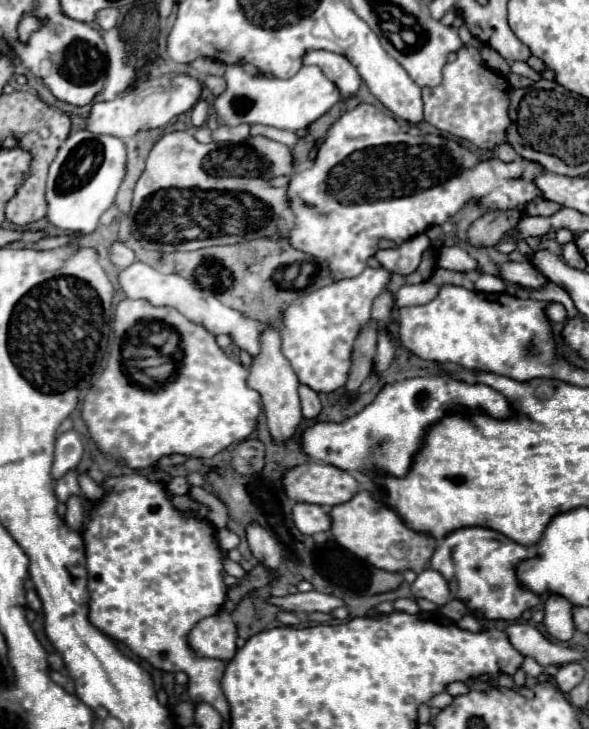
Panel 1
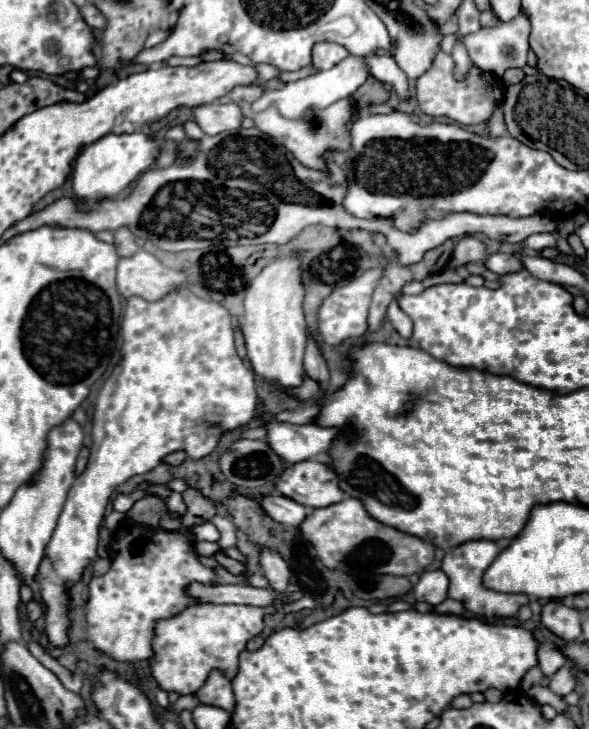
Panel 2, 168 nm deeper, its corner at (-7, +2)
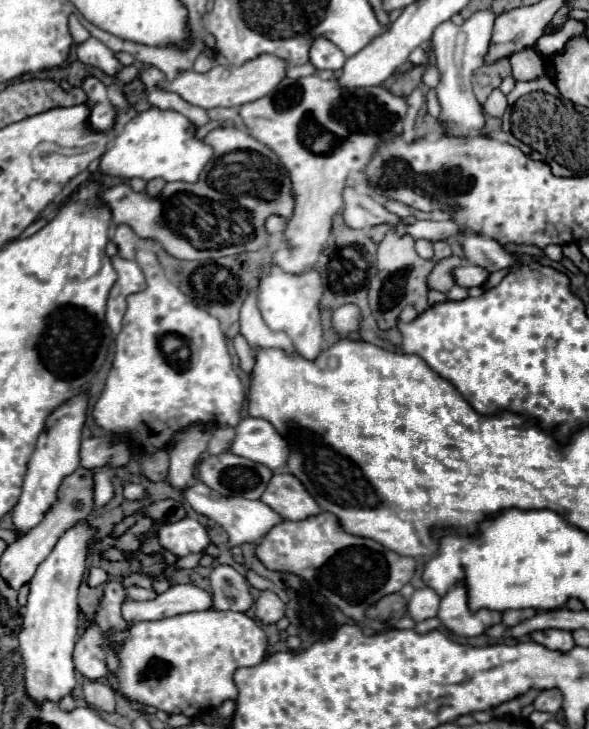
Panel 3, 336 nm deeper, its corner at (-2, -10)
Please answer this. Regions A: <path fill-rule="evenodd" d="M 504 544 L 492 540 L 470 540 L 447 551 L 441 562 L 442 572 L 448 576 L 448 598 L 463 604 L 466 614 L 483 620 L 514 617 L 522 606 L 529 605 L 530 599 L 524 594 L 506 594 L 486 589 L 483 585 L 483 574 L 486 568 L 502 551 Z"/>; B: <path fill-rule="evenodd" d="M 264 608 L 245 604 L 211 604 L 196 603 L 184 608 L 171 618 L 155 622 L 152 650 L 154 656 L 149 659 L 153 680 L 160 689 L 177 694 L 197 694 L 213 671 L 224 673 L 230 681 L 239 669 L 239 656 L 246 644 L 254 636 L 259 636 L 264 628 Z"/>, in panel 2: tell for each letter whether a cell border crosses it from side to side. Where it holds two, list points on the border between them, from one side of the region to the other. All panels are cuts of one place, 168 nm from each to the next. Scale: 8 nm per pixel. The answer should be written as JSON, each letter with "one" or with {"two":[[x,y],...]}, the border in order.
{"A":"one","B":"one"}

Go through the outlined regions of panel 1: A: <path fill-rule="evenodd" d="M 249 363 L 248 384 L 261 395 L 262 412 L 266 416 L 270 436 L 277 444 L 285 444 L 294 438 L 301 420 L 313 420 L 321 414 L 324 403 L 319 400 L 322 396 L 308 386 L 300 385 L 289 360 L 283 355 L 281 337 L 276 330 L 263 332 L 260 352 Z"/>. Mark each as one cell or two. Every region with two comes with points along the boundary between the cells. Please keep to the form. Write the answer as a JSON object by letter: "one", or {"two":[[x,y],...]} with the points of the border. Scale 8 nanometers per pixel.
{"A":{"two":[[299,384],[297,392],[301,414],[304,418]]}}

